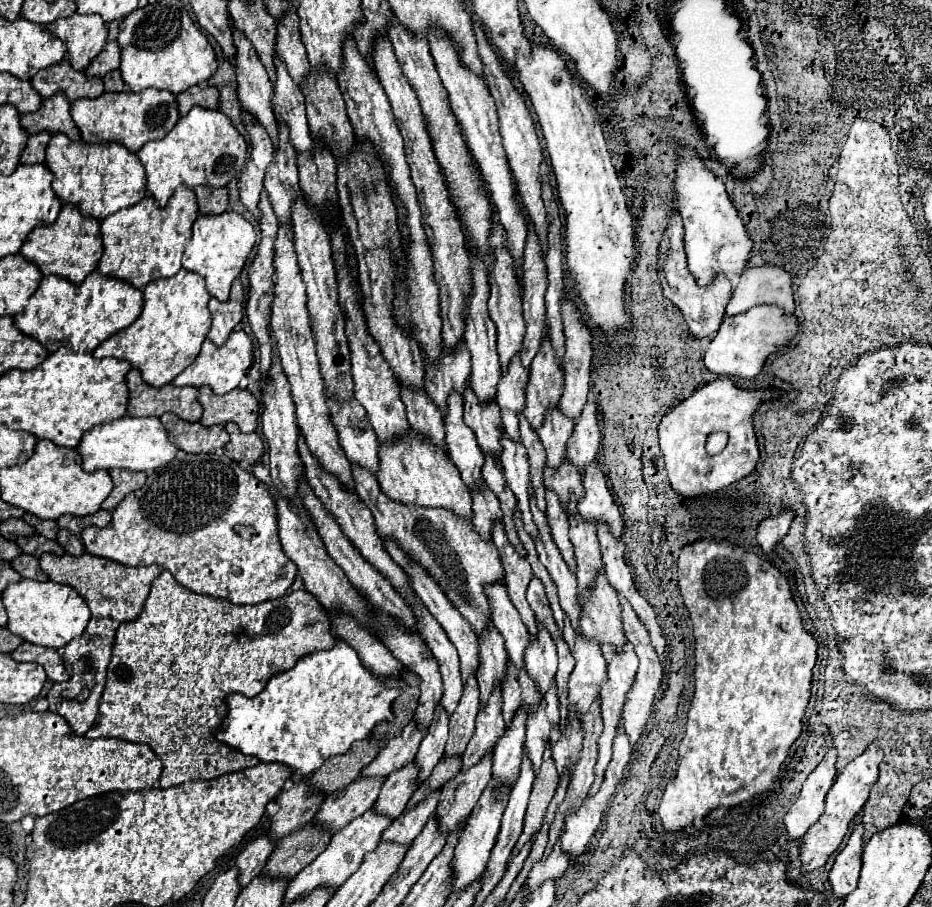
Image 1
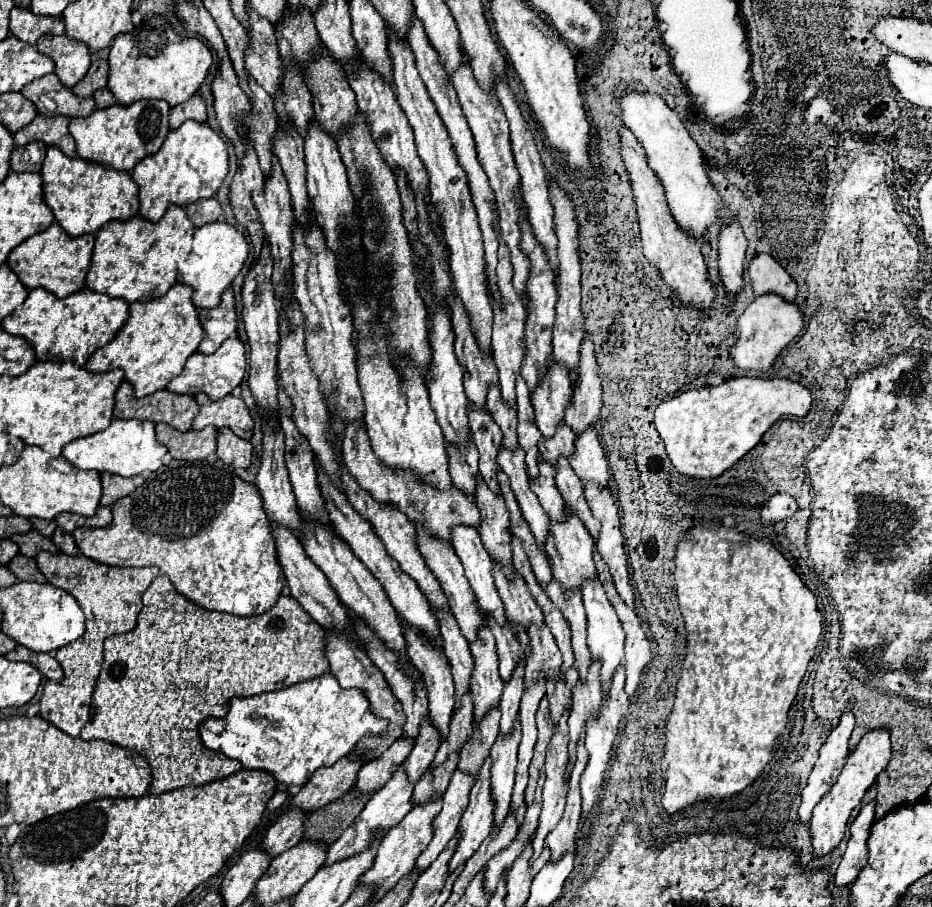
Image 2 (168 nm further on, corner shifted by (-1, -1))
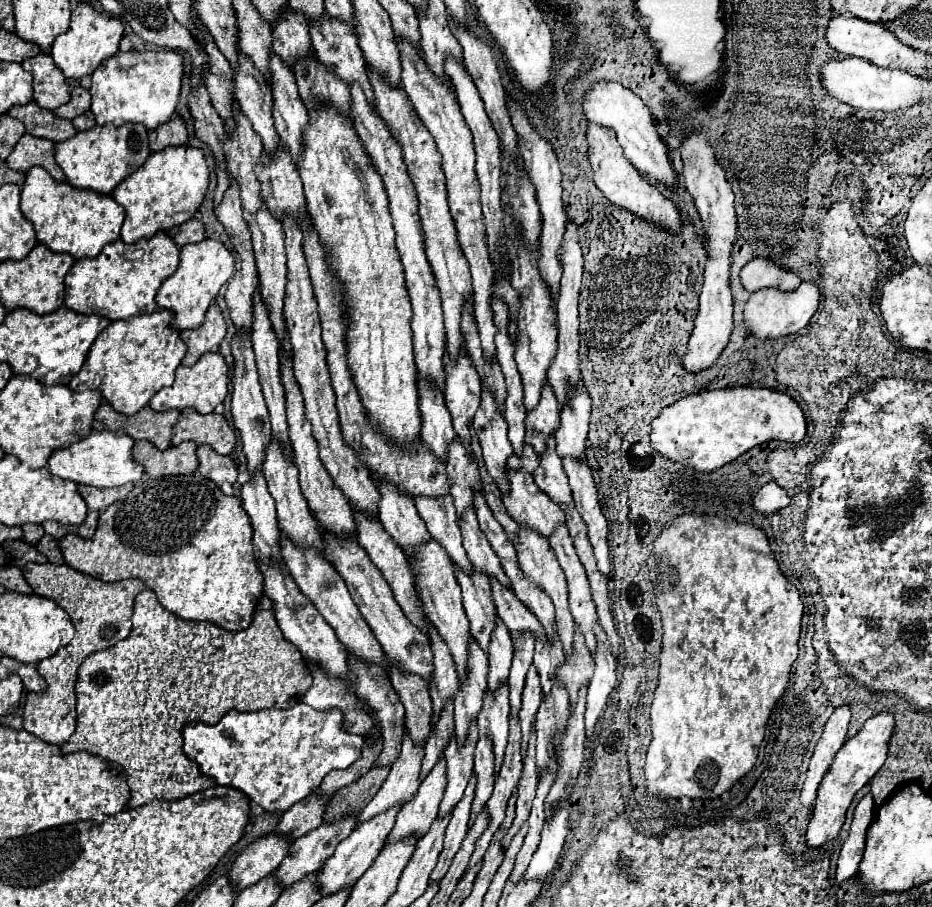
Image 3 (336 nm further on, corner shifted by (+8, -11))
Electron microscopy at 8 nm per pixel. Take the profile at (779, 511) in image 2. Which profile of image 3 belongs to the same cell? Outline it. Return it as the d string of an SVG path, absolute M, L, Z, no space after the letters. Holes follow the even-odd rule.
M767 483L761 487L761 491L755 495L753 499L753 509L765 515L777 513L779 509L789 505L789 497L785 493L785 489L781 489L777 483Z

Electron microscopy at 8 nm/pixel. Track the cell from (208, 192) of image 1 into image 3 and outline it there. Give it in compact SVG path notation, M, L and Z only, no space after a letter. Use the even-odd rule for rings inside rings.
M191 219L185 225L177 225L173 229L169 229L169 235L173 237L173 241L183 247L187 243L199 243L205 239L205 227L199 219Z

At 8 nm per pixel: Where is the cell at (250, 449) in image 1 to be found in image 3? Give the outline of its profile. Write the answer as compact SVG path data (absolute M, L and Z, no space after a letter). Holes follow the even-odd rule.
M199 445L197 447L197 457L199 457L199 473L217 485L223 481L229 481L231 485L237 481L237 465L229 455L219 455L213 447L209 445Z

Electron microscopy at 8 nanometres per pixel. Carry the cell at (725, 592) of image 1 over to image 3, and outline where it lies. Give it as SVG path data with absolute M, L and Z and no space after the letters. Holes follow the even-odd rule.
M683 513L669 522L667 528L659 535L659 539L653 543L653 553L649 557L649 575L653 577L653 585L657 589L657 605L661 613L661 661L659 661L659 681L657 689L653 695L653 703L649 709L651 717L651 731L653 739L647 747L645 753L645 779L647 785L657 797L665 799L697 799L697 797L719 797L721 793L729 791L743 775L747 775L759 753L759 745L765 737L767 721L771 717L771 711L779 697L787 691L789 687L789 675L791 667L799 655L799 637L801 637L801 619L803 619L803 603L799 597L799 591L795 585L791 585L785 575L779 571L779 565L775 561L775 555L769 547L767 537L751 525L741 525L741 523L725 523L719 517L709 517L701 519L693 513Z

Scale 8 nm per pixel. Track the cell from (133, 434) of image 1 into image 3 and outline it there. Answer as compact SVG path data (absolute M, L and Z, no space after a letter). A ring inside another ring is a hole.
M93 431L89 437L55 451L49 457L49 471L61 479L71 479L77 483L93 485L93 487L121 487L125 483L141 481L145 469L139 461L133 459L133 439L125 433L111 431Z

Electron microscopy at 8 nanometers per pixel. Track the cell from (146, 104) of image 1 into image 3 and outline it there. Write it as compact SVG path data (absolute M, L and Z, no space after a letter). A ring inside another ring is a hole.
M123 123L121 127L95 125L93 129L79 131L67 141L55 143L55 161L61 165L67 183L71 183L73 187L93 189L97 193L109 195L151 155L147 135L149 131L143 123Z

